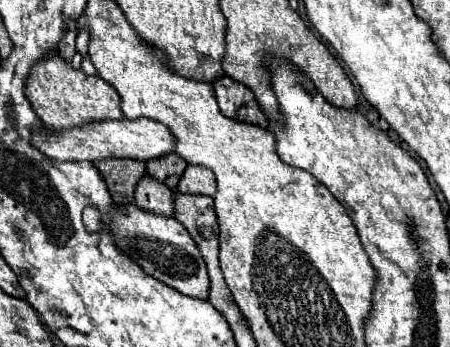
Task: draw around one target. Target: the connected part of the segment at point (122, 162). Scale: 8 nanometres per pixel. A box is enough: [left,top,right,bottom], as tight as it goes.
[95,159,145,205]

